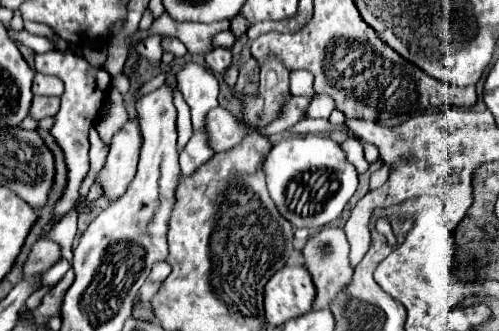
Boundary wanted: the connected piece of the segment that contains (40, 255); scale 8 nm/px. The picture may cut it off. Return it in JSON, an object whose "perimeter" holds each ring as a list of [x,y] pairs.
{"perimeter":[[[42,239],[34,245],[26,265],[24,265],[24,275],[26,279],[32,279],[44,271],[48,271],[56,261],[62,259],[62,249],[58,243],[50,239]]]}

